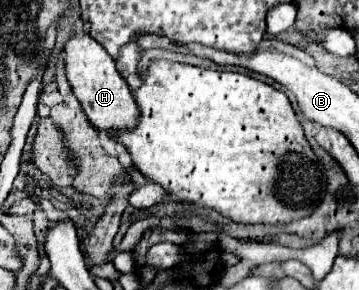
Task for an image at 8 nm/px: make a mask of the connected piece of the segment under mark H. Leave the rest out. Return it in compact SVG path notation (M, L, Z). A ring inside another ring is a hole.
M83 34L83 36L71 36L63 46L63 54L65 54L67 82L71 84L75 98L81 102L89 122L97 130L107 132L113 132L117 128L133 128L139 118L137 104L125 78L117 72L115 60L105 52L105 48L89 34Z

